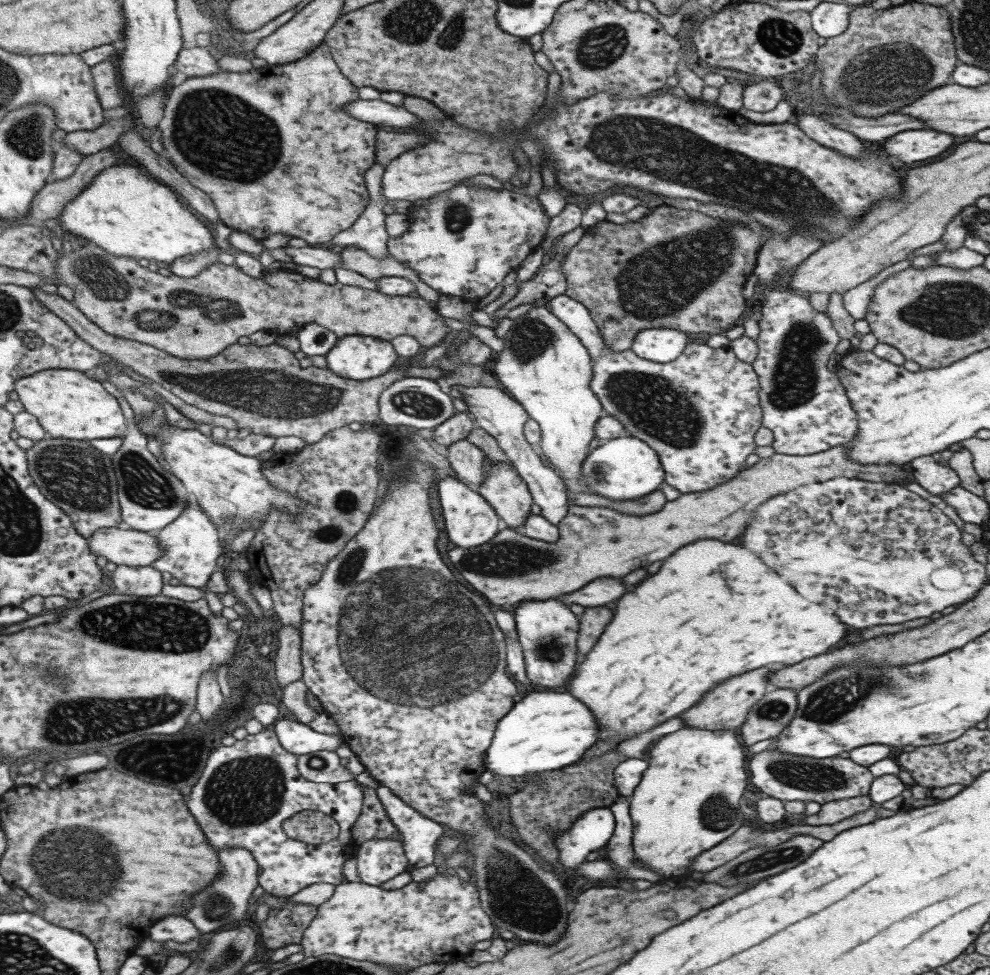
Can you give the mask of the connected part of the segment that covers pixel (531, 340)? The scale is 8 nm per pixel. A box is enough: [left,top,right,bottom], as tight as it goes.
[494,301,604,480]

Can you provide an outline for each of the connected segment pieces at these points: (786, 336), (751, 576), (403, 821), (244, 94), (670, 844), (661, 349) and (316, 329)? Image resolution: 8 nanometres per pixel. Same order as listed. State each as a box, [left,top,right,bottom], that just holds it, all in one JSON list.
[[751,288,858,456],[567,540,846,739],[376,785,447,872],[156,44,379,246],[630,727,748,878],[631,328,688,364],[298,323,338,359]]

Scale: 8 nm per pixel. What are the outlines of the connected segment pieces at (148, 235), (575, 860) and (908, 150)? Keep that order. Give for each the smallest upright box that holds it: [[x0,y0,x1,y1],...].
[[59,161,214,264],[554,808,615,872],[884,130,954,162]]

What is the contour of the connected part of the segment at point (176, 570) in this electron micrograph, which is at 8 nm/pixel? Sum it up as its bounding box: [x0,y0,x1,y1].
[152,501,222,588]

